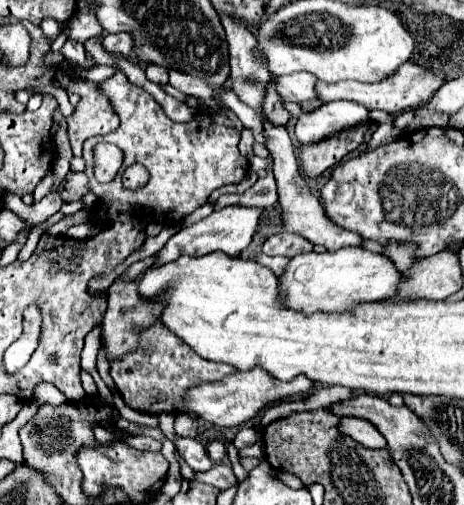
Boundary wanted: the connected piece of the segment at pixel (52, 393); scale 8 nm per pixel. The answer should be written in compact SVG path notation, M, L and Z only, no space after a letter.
M42 383L35 388L33 401L39 406L46 403L59 406L68 402L65 395L50 383Z

